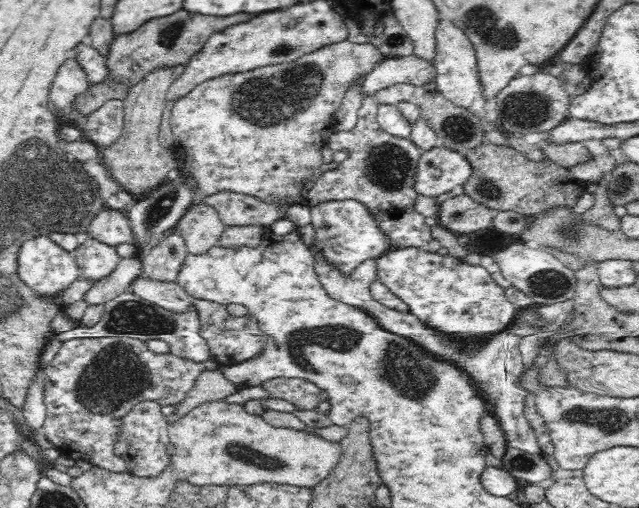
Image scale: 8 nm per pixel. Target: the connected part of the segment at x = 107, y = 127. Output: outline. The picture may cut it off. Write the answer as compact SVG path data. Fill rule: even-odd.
M106 100L102 107L81 122L84 138L98 147L111 146L121 136L125 122L124 108L122 100Z

